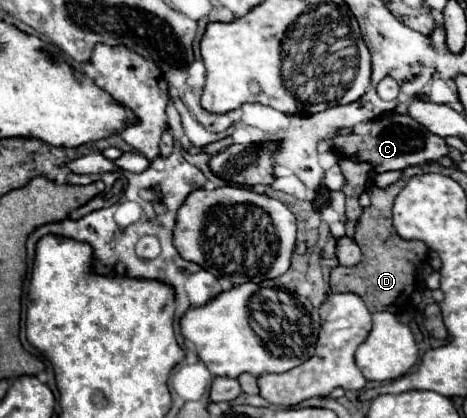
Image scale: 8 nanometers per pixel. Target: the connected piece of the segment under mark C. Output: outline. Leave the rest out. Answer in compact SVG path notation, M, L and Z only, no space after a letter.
M391 115L383 121L375 121L371 131L367 135L337 135L335 139L329 141L331 149L339 151L339 157L355 157L361 163L371 163L375 173L385 173L385 171L403 171L407 167L423 165L423 163L433 163L441 157L447 155L449 147L443 141L443 137L437 137L429 133L425 127L415 123L409 115Z

